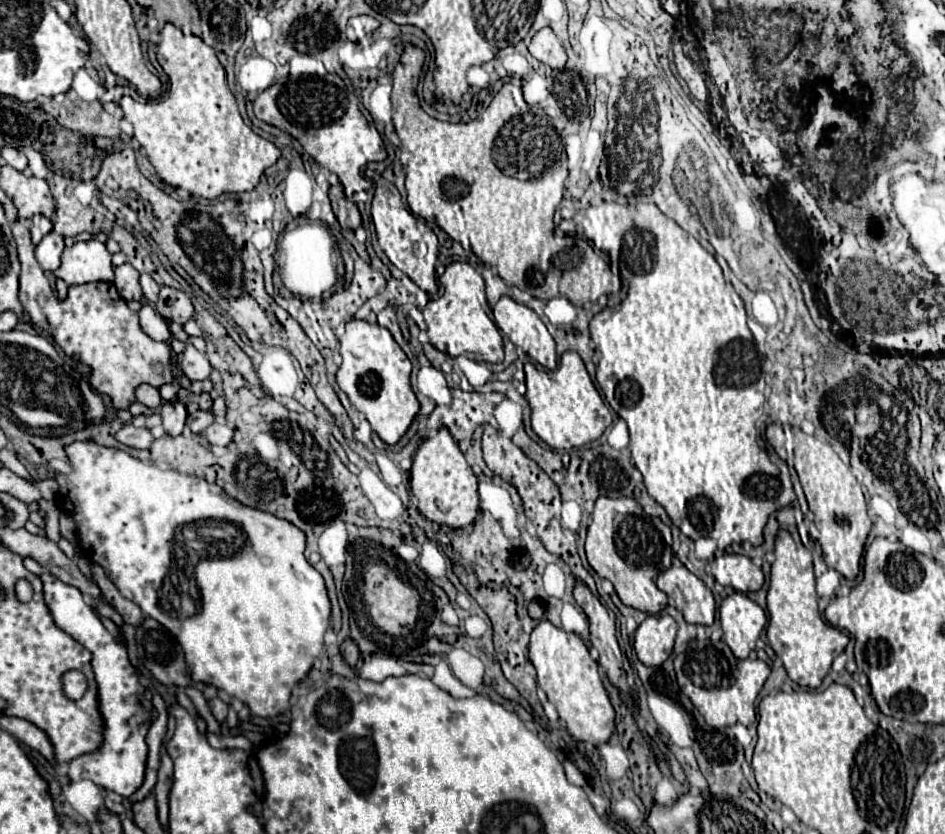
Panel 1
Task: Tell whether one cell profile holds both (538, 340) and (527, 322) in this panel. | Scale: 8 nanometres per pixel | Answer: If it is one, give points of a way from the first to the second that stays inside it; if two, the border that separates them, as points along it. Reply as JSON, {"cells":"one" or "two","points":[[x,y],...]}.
{"cells":"one","points":[[531,332]]}

